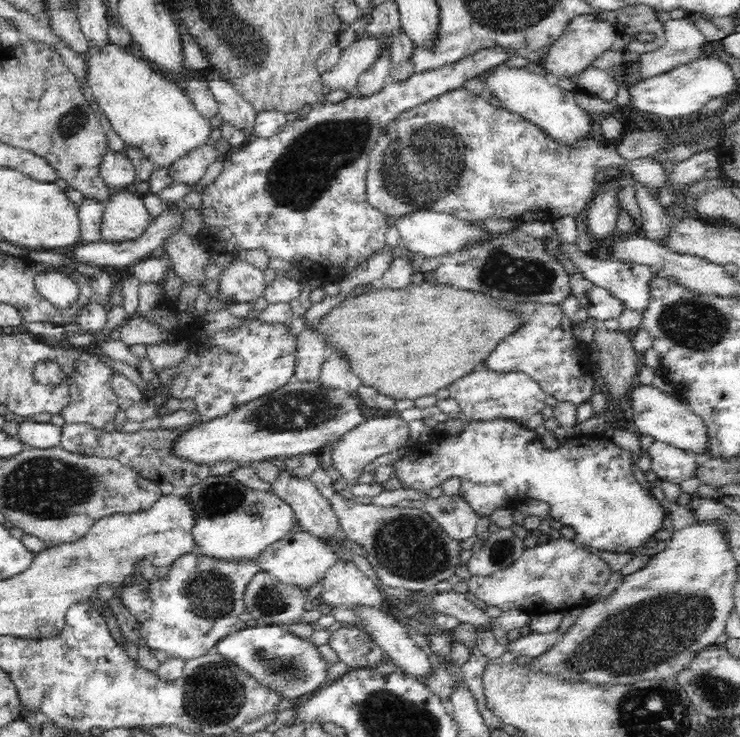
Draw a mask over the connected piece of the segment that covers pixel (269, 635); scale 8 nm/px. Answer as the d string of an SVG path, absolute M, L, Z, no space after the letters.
M250 624L235 630L216 646L228 660L238 665L262 688L271 690L281 700L296 700L306 694L316 693L332 680L328 678L329 662L322 657L318 645L310 638L304 639L292 634L280 625Z

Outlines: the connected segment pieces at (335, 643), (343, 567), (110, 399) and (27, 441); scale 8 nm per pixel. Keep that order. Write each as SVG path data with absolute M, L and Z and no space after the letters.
M357 624L345 625L332 631L328 644L350 669L376 669L380 662L386 660L382 649Z
M337 558L322 580L320 598L330 607L352 605L384 606L388 598L359 566Z
M86 349L80 351L75 370L61 381L67 383L71 396L60 412L67 424L84 424L99 430L111 428L118 410L117 396L110 386L112 376L114 369L100 361L96 353Z
M28 419L20 424L17 437L27 447L47 450L61 446L62 432L63 428L60 426Z

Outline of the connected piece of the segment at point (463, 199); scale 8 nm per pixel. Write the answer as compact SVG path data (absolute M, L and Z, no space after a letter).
M463 87L457 90L449 91L443 96L424 102L420 106L416 106L412 110L406 110L396 120L388 123L388 126L381 131L375 145L368 153L368 164L366 171L366 198L368 204L375 208L378 212L386 216L395 216L398 218L403 214L411 213L415 210L435 210L444 214L451 214L456 218L474 223L474 221L484 221L487 218L509 218L516 221L524 222L553 222L563 216L574 216L576 214L585 213L590 202L595 196L596 191L600 187L600 183L596 180L597 174L605 175L607 168L618 168L623 174L632 174L632 180L646 183L648 186L660 187L666 182L668 173L650 157L638 158L636 160L626 160L615 151L611 151L600 141L595 139L579 142L576 146L559 146L551 138L536 125L533 125L528 119L525 119L507 109L493 106L490 101L484 100L481 96L471 94Z

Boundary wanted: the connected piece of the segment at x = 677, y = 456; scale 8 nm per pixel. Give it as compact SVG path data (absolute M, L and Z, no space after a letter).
M653 443L648 449L652 469L658 479L680 484L695 477L697 472L696 457L673 448L665 443Z

